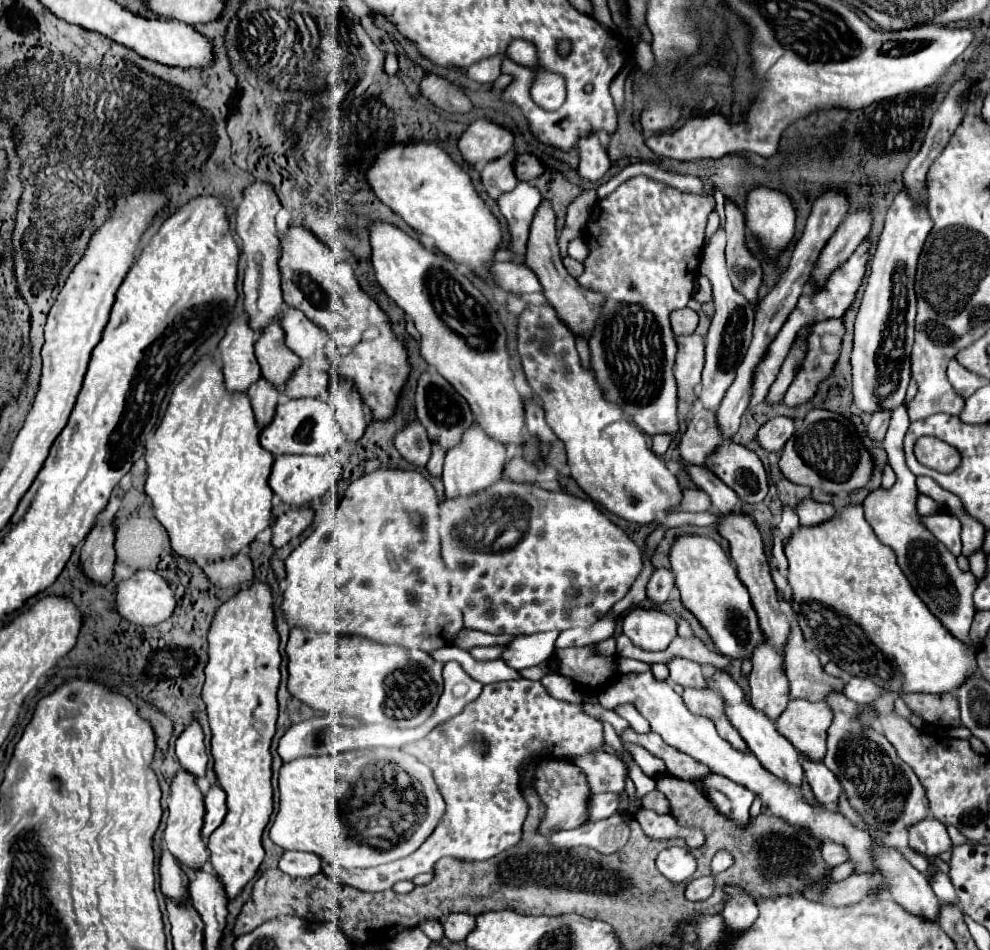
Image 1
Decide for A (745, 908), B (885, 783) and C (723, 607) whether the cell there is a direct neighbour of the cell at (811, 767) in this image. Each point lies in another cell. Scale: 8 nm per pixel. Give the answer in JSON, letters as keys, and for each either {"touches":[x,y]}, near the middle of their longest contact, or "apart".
{"A":"apart","B":{"touches":[834,775]},"C":"apart"}

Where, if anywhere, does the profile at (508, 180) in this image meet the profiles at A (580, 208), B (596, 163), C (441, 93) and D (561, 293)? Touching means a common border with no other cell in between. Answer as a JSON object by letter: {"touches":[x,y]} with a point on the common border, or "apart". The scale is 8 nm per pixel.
{"A":"apart","B":"apart","C":"apart","D":"apart"}

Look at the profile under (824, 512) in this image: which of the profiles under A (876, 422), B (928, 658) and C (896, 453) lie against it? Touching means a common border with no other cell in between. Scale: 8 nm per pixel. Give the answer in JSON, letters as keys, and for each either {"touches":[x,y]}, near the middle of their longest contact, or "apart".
{"A":"apart","B":{"touches":[820,522]},"C":"apart"}

